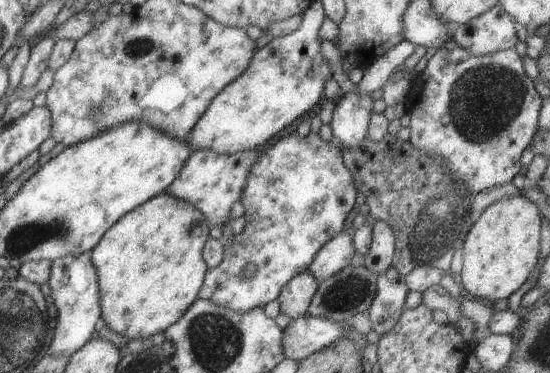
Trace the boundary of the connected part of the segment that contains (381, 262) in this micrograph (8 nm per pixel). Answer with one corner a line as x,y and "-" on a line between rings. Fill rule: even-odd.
376,220
371,227
369,254
364,257
363,265
376,275
381,274
391,265
395,252
393,229
382,220

